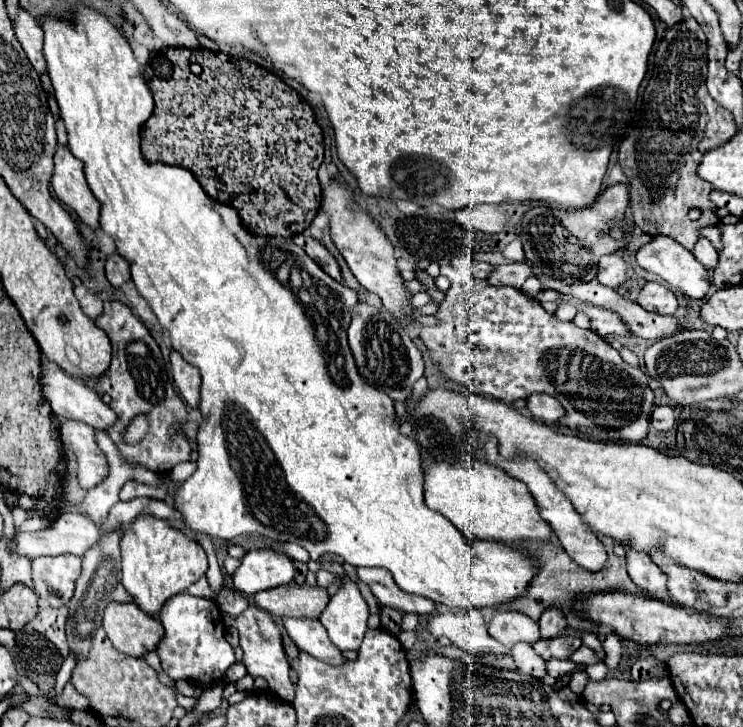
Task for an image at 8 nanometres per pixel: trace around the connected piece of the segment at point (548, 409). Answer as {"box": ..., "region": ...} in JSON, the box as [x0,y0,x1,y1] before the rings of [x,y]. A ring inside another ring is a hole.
{"box":[525,394,565,422],"region":[[[531,394],[525,398],[529,412],[533,414],[533,418],[539,418],[543,422],[557,422],[565,412],[561,408],[561,404],[557,404],[557,400],[549,394]]]}

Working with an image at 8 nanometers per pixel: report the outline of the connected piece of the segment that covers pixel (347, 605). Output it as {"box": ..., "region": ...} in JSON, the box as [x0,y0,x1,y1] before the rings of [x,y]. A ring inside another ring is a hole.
{"box":[319,578,369,652],"region":[[[343,578],[343,588],[331,596],[319,620],[325,626],[329,640],[345,652],[361,646],[361,640],[367,632],[367,618],[369,608],[357,584],[351,578]]]}

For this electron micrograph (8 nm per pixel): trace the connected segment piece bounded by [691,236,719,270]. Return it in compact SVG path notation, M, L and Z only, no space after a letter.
M705 237L699 238L691 252L706 268L711 270L716 268L719 259L718 253Z

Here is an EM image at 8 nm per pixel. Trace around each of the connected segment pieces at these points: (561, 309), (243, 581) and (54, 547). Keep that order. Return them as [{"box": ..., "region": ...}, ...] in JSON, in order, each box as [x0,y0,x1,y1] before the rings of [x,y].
[{"box":[555,302,577,320],"region":[[[565,302],[565,304],[558,306],[555,314],[557,314],[559,320],[573,320],[575,314],[577,314],[577,306],[571,304],[571,302]]]},{"box":[233,548,295,594],"region":[[[253,548],[233,574],[233,584],[241,594],[255,594],[277,584],[289,584],[293,574],[295,566],[287,554],[271,548]]]},{"box":[7,514,99,558],"region":[[[61,514],[57,522],[51,528],[45,528],[41,532],[27,532],[27,534],[15,534],[7,546],[9,552],[25,556],[25,558],[37,558],[37,556],[59,556],[59,554],[75,554],[83,556],[93,544],[99,540],[97,526],[83,514]]]}]

